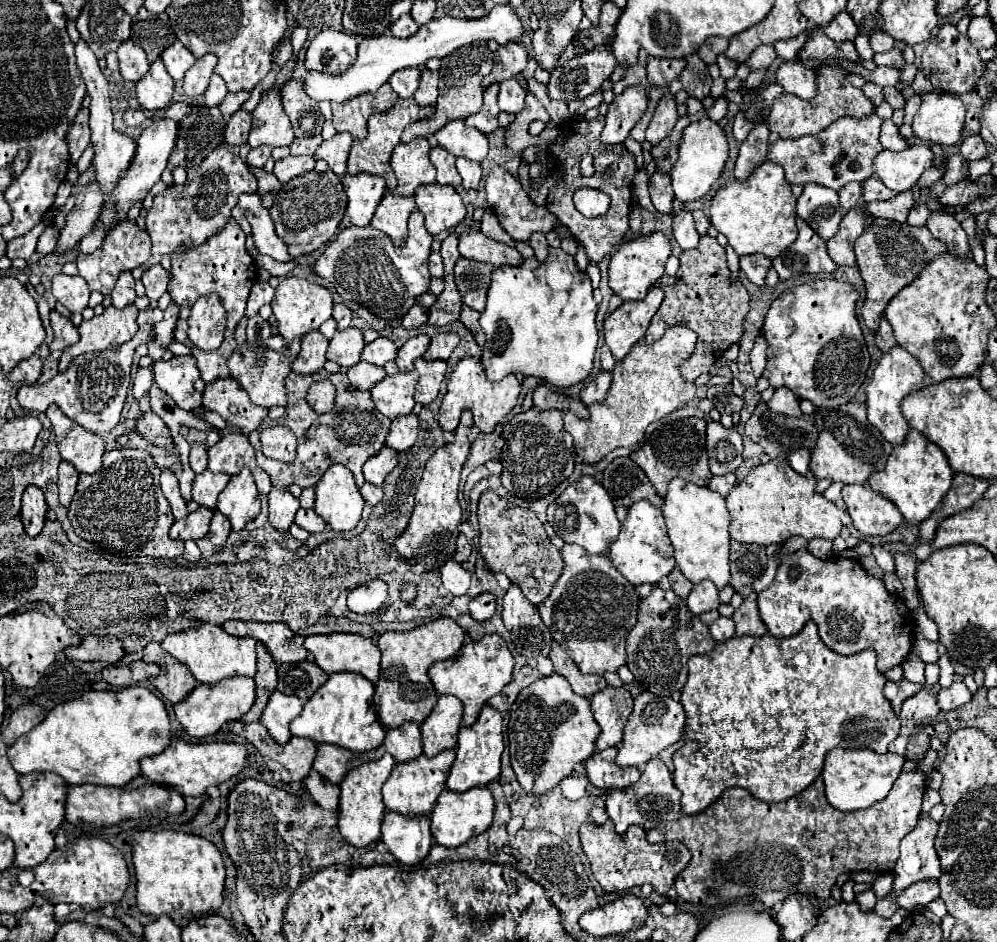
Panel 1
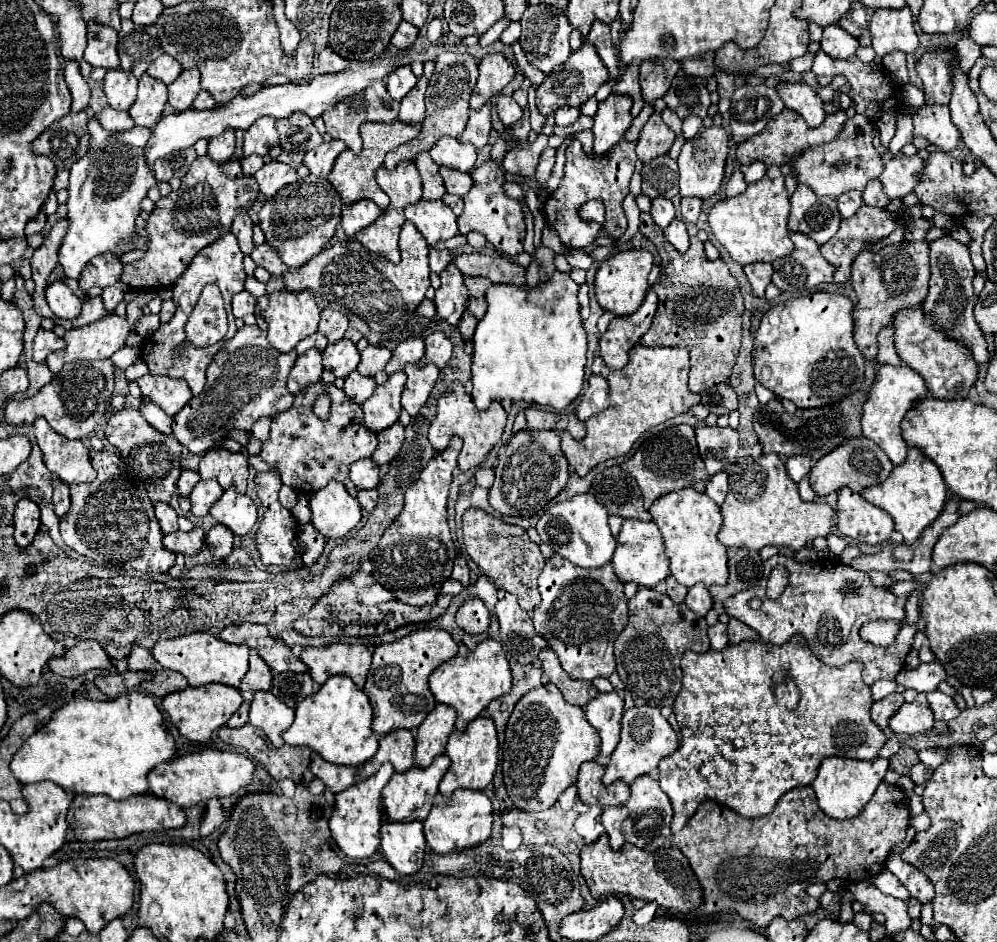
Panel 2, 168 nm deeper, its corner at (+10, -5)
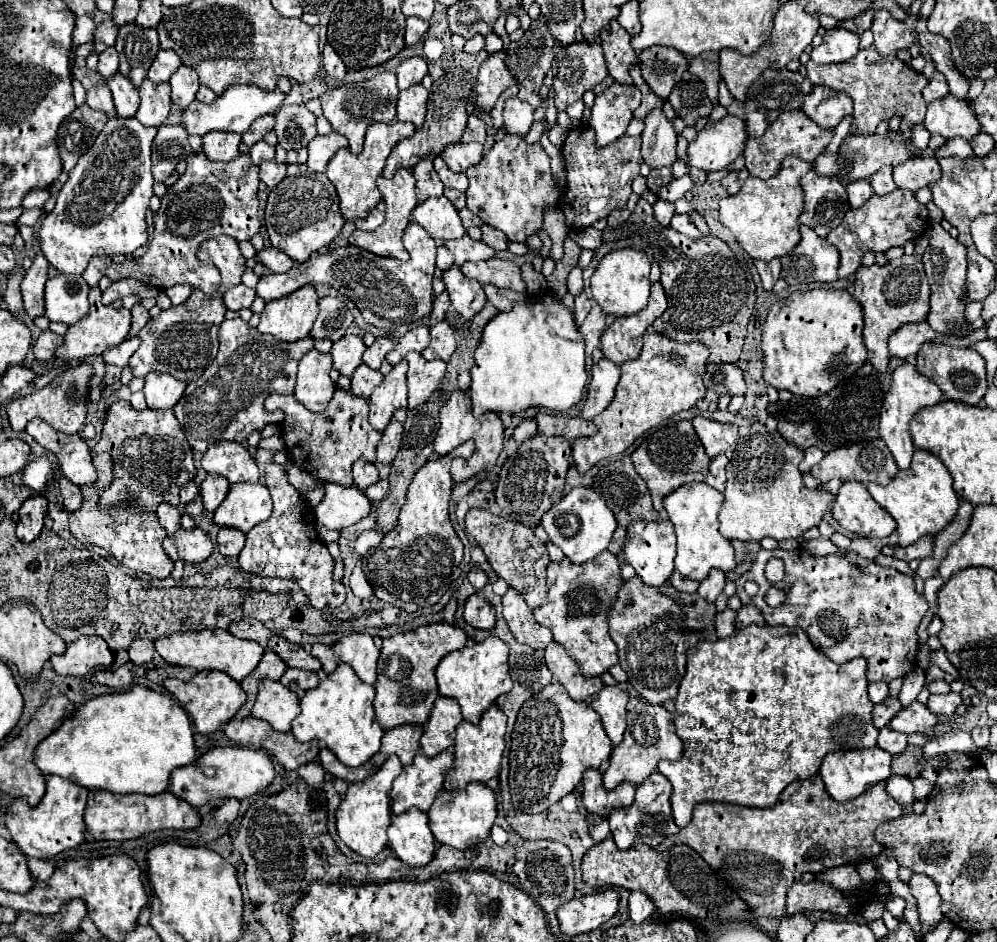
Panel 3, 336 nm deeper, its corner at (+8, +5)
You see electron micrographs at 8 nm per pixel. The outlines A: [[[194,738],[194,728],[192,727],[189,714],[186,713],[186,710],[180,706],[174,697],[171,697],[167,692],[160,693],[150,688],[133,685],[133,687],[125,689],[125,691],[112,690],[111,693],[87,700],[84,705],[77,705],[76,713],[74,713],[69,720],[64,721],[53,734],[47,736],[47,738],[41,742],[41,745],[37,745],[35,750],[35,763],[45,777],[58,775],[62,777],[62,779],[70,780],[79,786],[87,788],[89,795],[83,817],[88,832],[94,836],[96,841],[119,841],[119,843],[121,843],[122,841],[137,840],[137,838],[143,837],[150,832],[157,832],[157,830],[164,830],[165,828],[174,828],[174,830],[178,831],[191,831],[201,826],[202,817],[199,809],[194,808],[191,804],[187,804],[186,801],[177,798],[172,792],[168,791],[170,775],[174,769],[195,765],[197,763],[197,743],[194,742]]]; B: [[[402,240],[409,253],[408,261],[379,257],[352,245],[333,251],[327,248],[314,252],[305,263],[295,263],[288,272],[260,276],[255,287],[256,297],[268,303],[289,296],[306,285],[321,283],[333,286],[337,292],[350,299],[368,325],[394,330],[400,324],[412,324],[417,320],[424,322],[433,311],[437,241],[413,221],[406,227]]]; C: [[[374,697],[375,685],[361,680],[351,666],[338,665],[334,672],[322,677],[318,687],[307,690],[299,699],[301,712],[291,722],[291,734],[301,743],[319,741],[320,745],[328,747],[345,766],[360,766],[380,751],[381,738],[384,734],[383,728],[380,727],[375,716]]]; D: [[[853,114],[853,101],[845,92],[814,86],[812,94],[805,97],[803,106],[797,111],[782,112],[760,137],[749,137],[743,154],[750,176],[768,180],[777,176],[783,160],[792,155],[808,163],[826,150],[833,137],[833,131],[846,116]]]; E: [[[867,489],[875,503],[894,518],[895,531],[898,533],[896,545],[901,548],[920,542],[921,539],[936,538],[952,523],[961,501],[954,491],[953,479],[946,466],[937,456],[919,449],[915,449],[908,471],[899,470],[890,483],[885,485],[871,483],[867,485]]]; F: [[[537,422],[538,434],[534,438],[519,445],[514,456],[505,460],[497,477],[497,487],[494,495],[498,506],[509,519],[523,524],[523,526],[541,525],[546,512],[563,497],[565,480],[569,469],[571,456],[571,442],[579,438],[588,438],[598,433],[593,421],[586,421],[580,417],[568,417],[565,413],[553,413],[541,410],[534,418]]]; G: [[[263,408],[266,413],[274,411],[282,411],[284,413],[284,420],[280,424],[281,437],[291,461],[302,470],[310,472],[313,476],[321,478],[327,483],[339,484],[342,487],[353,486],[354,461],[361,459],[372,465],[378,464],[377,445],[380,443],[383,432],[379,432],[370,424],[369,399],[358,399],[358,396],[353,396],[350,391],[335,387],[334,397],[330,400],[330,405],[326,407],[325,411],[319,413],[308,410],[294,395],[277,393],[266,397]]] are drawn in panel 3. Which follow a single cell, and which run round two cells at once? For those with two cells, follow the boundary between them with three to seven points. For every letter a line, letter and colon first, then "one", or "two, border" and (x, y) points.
A: two, border (88, 790), (100, 788), (113, 793), (135, 792), (146, 795), (167, 791)
B: one
C: one
D: two, border (800, 109), (819, 127), (832, 132)
E: one
F: two, border (538, 433), (546, 436), (560, 436), (570, 443)
G: one

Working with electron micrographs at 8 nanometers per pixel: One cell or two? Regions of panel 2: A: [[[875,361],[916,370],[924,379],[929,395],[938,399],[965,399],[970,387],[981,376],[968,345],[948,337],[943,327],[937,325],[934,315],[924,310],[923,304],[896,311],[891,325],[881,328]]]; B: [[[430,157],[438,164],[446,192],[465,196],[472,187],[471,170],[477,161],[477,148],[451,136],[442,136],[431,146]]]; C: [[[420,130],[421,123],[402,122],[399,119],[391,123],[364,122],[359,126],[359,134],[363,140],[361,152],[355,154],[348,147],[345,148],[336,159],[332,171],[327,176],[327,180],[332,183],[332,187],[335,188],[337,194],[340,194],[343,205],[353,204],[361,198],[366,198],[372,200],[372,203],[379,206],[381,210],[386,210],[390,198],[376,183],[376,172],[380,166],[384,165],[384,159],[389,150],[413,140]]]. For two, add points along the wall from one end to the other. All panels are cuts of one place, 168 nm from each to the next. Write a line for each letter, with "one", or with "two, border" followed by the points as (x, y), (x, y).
A: two, border (891, 325), (894, 348), (903, 364)
B: two, border (439, 167), (445, 165), (470, 173)
C: one

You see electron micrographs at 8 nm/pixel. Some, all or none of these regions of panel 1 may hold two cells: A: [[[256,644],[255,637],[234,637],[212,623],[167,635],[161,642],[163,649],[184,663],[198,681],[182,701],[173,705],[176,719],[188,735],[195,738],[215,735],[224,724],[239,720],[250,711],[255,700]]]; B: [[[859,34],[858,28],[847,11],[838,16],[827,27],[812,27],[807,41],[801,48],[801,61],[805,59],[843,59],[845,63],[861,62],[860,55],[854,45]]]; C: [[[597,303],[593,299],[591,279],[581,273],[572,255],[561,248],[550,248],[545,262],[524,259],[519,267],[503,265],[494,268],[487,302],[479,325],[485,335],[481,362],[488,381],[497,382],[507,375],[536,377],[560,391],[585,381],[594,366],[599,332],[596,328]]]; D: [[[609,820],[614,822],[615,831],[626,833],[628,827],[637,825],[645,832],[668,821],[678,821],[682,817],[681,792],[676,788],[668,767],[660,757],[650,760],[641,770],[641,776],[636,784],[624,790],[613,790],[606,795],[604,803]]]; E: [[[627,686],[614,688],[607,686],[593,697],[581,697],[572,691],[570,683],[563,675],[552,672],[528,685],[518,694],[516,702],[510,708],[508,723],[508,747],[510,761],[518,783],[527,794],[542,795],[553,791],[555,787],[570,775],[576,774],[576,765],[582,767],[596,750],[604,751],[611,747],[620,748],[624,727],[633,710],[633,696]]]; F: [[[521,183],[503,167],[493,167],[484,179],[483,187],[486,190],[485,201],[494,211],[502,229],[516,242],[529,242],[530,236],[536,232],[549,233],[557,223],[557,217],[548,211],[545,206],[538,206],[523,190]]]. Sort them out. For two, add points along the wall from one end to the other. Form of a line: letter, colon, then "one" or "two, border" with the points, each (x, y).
A: two, border (252, 678), (235, 675), (223, 677), (212, 684), (198, 684)
B: two, border (823, 28), (822, 30), (826, 35), (838, 42), (845, 40), (853, 42)
C: one
D: one
E: two, border (589, 698), (593, 719), (600, 729), (594, 741), (597, 749)
F: one

